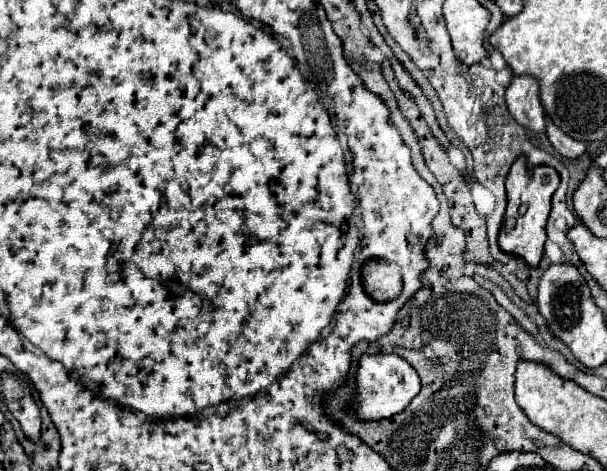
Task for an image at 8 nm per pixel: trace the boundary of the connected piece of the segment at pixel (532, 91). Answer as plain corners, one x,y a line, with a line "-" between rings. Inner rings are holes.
514,75
510,85
506,87
506,105
508,105
508,111
510,115
520,123
524,125
526,129
530,131
544,131
544,107
542,107
542,101
540,101
540,85
534,77
530,75

